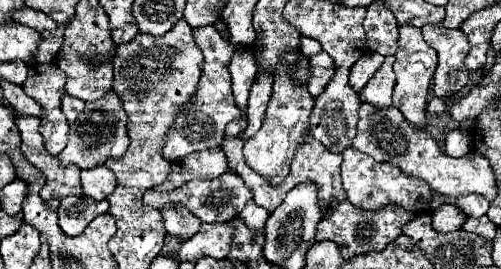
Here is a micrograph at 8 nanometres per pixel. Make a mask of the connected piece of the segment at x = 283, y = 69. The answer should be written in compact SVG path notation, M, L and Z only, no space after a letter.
M289 52L285 54L285 58L281 60L281 66L277 68L275 74L275 82L273 82L273 94L265 112L265 120L261 130L249 138L243 146L243 156L247 160L247 166L251 170L255 170L257 174L265 176L267 182L271 182L273 186L279 186L287 174L289 174L289 166L293 162L293 154L297 152L297 146L301 146L301 142L305 142L307 134L309 134L309 116L313 110L313 96L307 92L305 86L295 86L293 80L289 78L289 68L293 62L299 60L297 52Z

